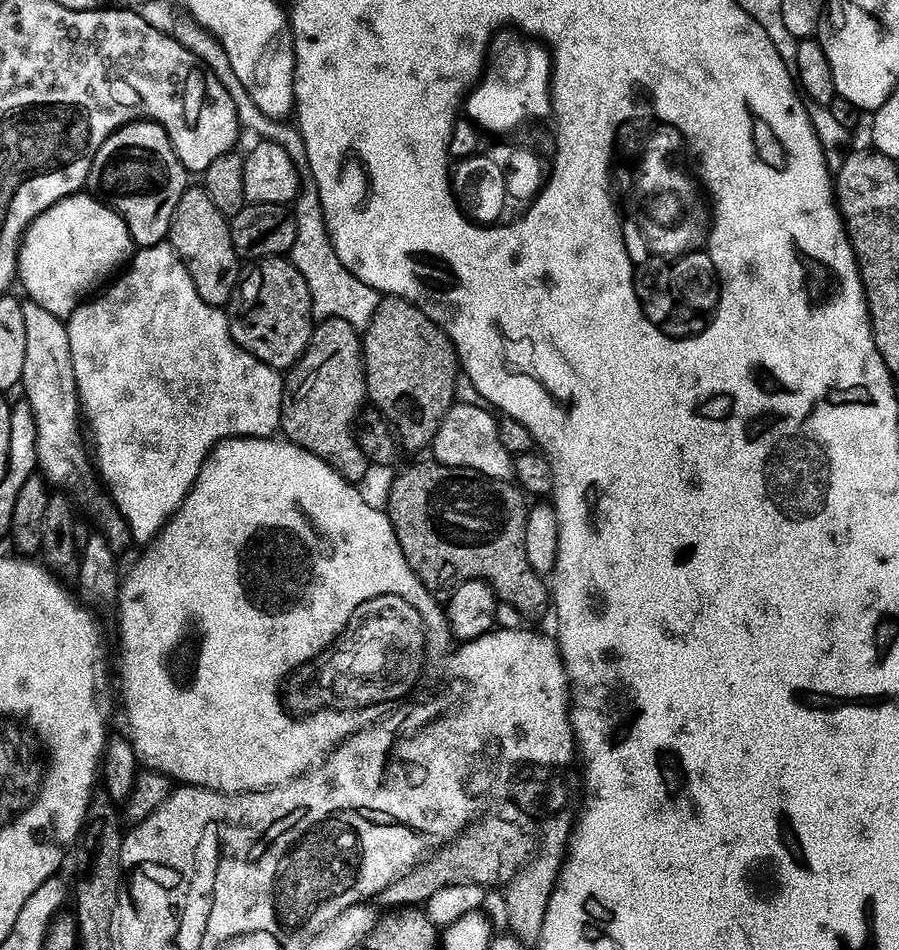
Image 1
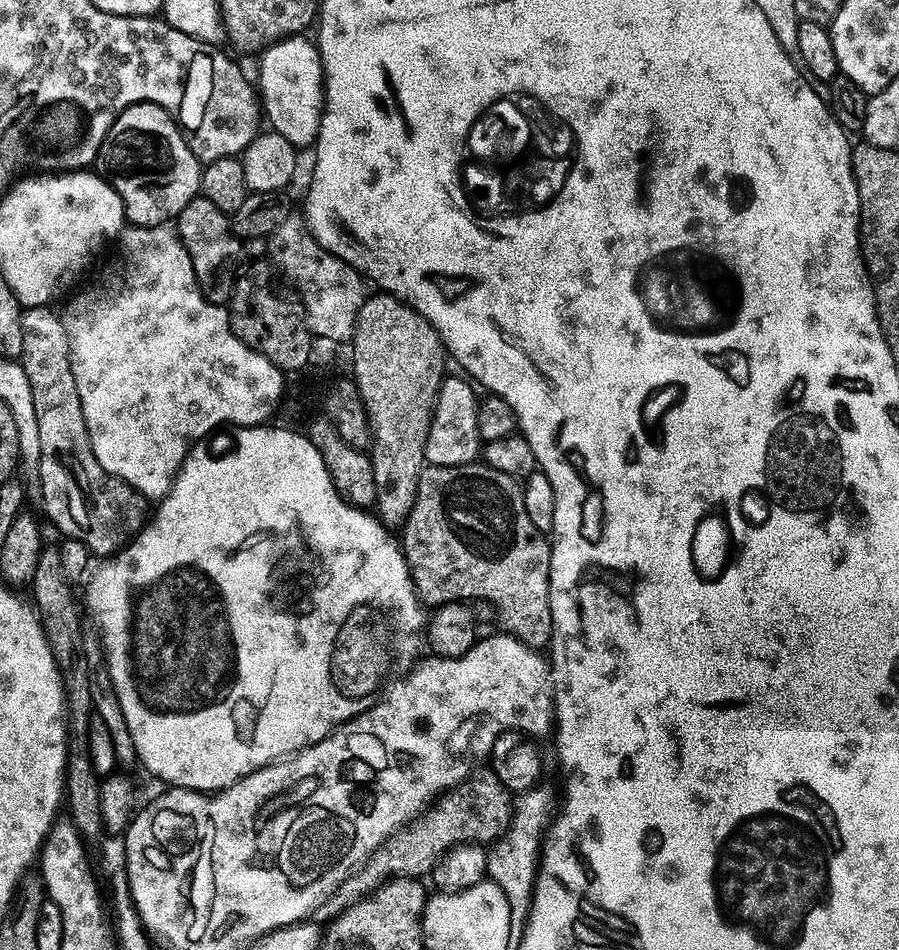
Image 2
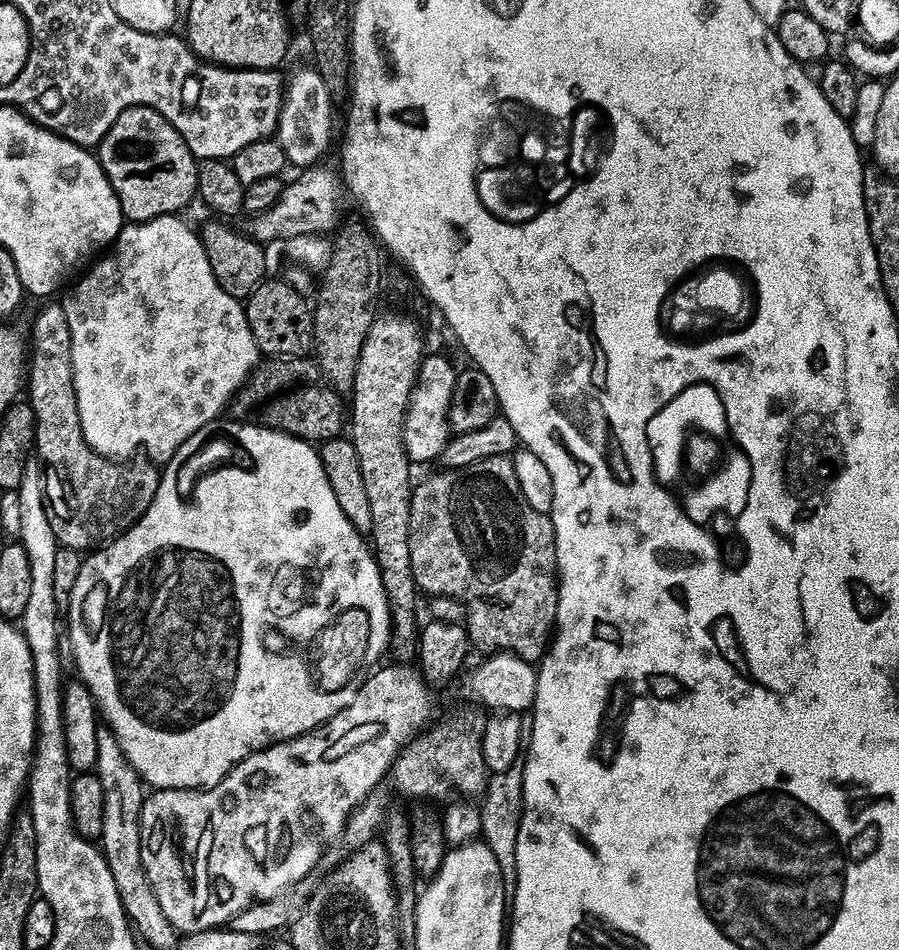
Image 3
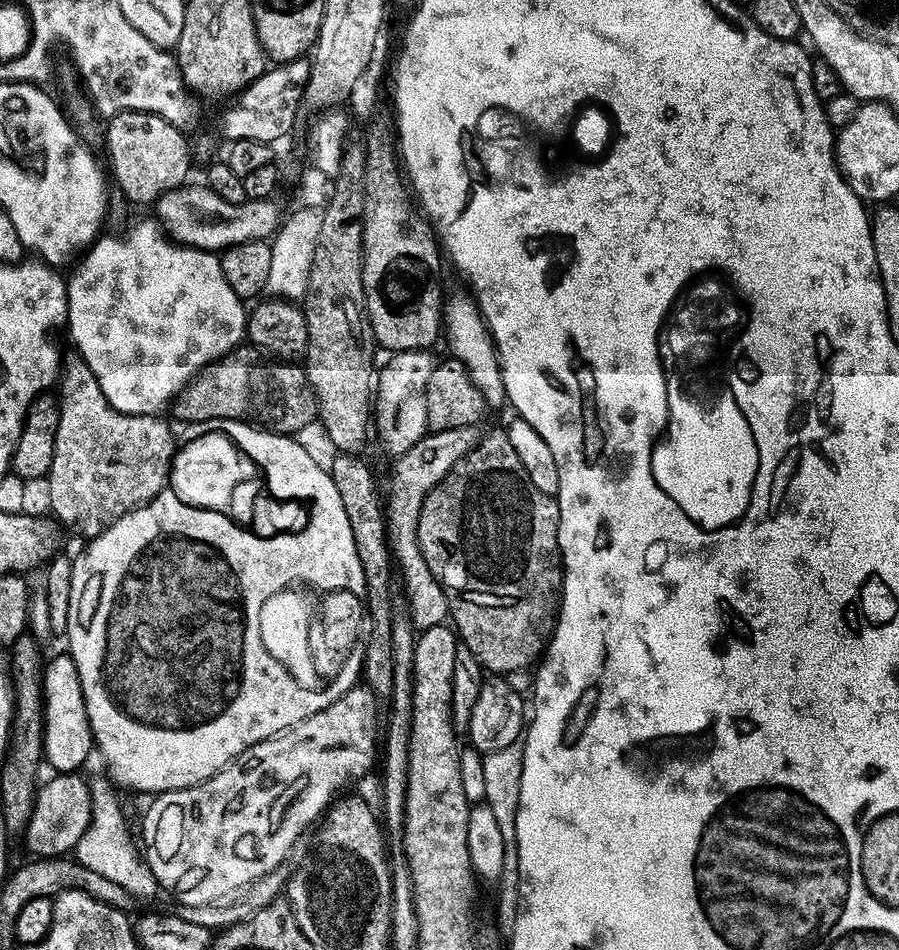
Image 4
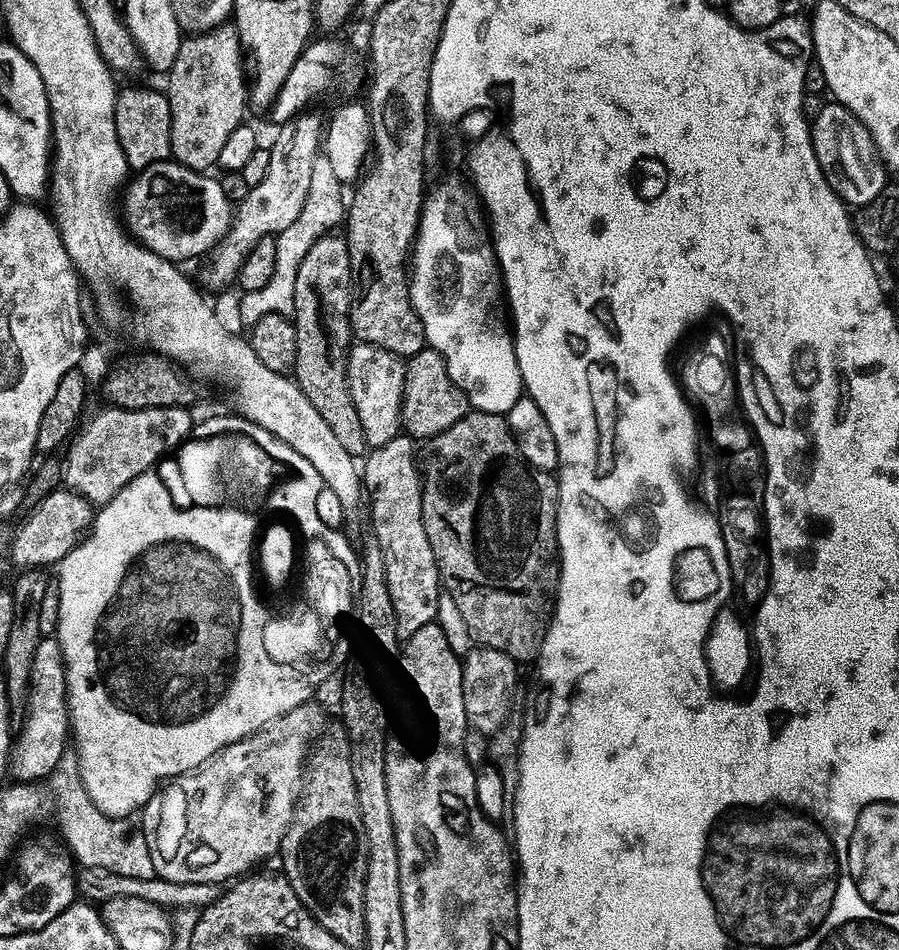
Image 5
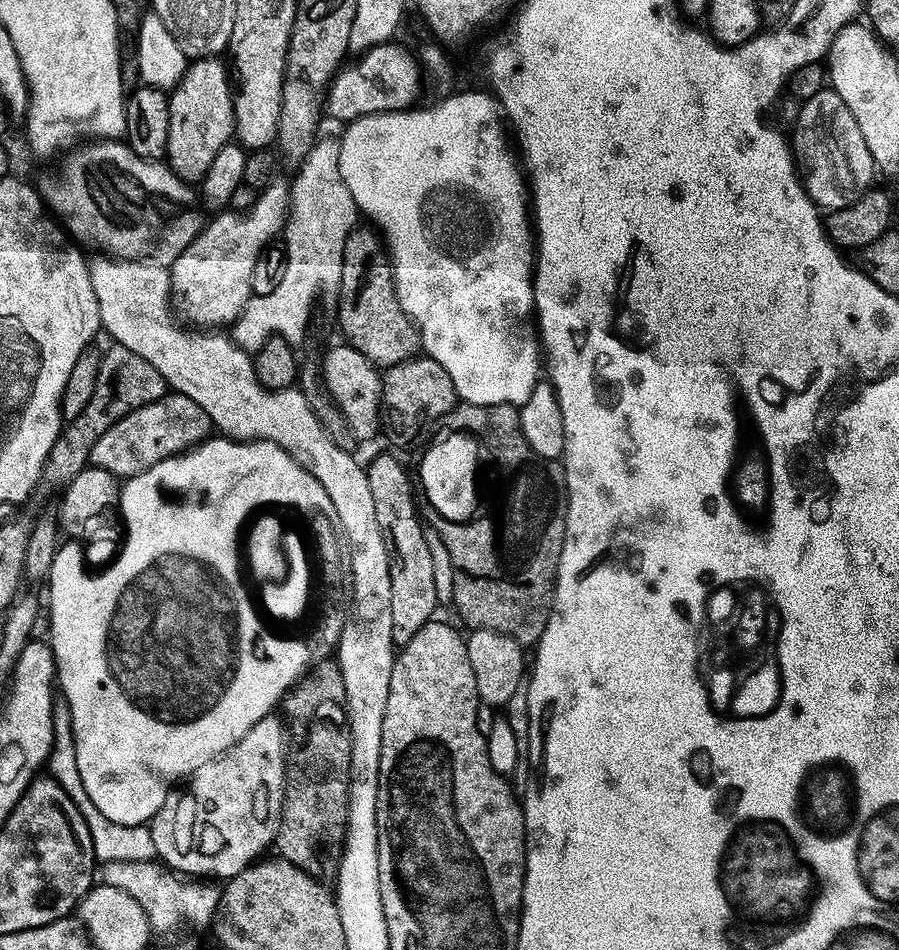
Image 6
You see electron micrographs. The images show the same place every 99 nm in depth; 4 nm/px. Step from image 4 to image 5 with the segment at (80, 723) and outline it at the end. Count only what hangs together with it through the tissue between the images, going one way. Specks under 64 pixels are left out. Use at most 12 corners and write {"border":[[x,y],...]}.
{"border":[[43,637],[11,749],[20,782],[51,775],[70,744],[62,646]]}

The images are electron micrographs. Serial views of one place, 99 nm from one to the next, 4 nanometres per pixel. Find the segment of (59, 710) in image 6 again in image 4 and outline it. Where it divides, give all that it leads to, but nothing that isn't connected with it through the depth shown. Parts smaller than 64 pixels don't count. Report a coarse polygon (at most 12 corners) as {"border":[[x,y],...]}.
{"border":[[97,787],[75,861],[131,897],[159,893],[120,808]]}

